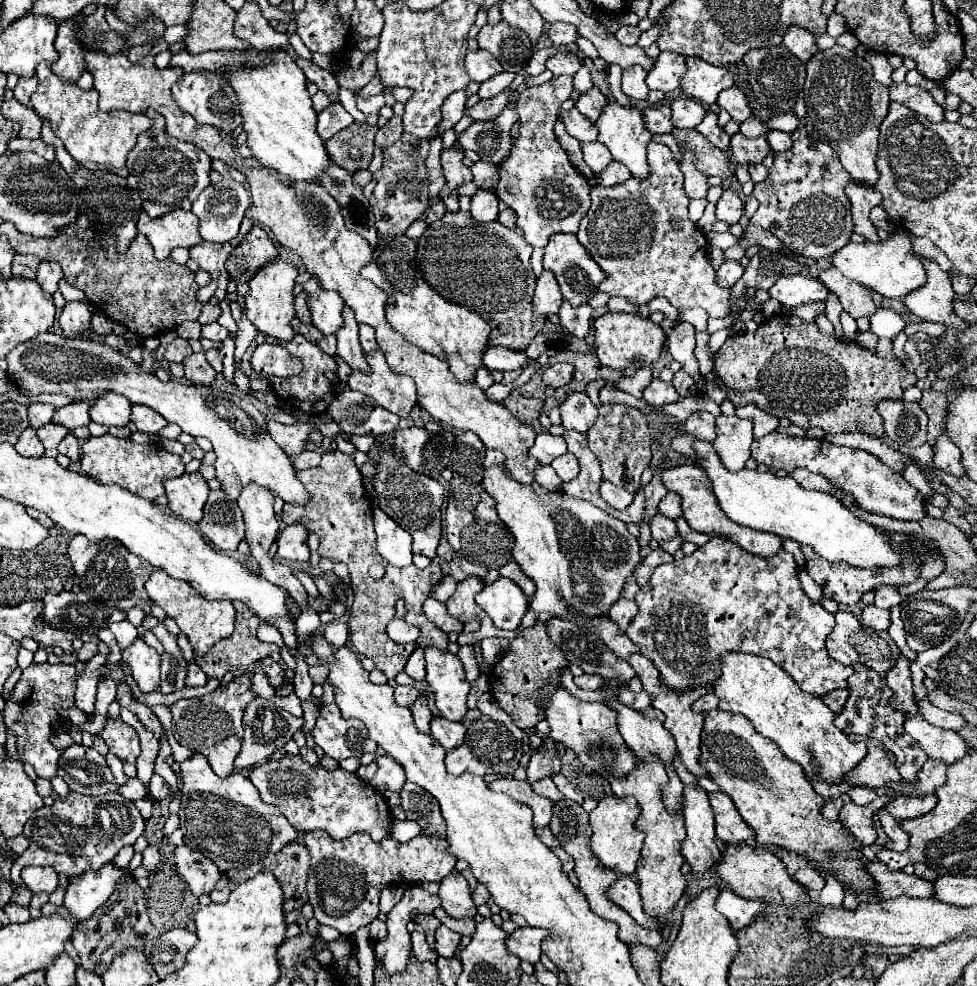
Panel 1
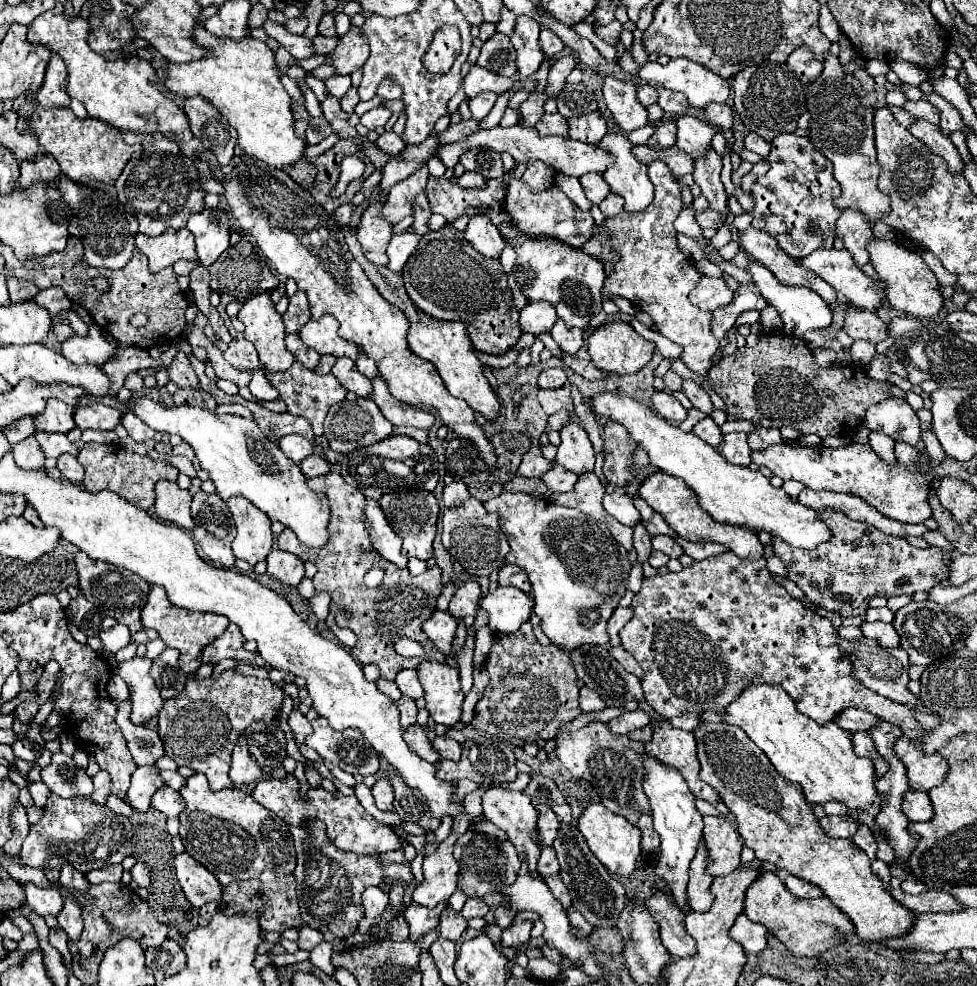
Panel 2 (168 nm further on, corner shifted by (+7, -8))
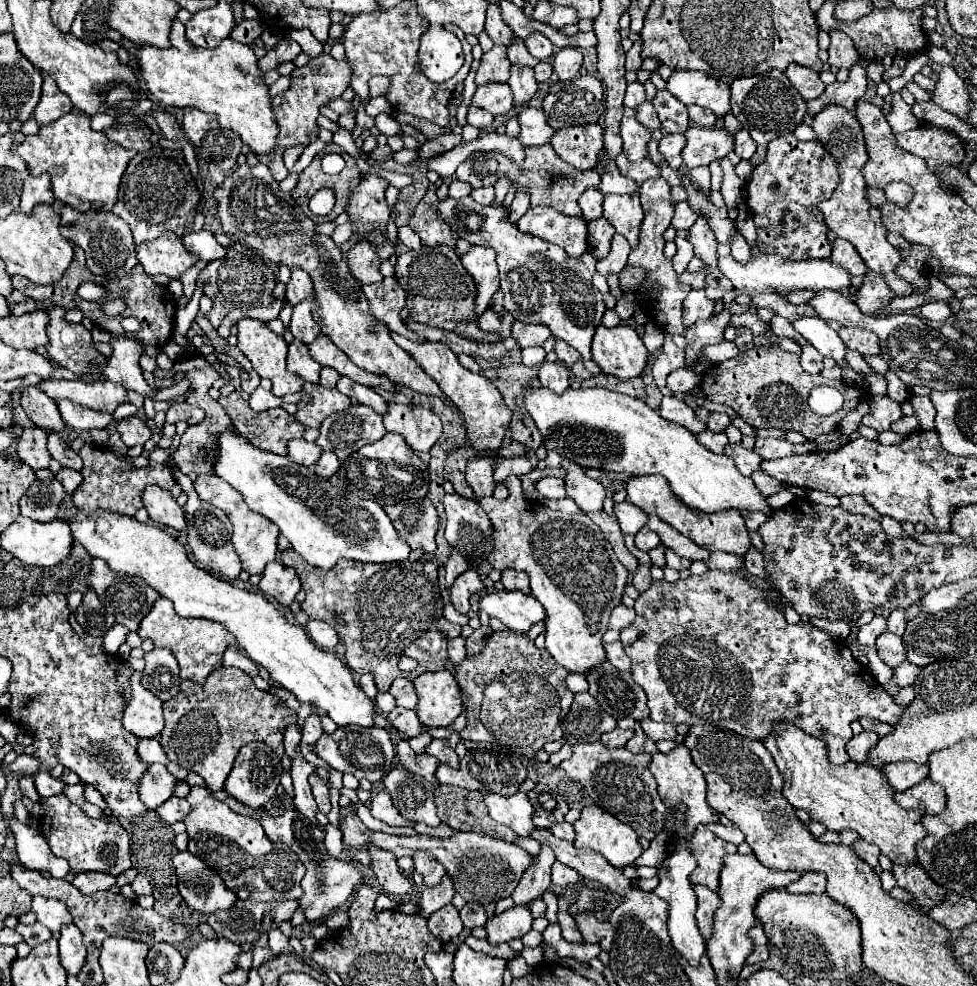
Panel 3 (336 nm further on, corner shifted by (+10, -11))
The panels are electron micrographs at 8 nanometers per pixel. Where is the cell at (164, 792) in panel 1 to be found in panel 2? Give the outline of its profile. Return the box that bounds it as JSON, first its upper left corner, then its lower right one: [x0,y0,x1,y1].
[151,786,185,818]

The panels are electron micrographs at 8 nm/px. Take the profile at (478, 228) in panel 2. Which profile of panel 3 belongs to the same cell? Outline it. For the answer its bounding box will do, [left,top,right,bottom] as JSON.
[462,245,500,317]

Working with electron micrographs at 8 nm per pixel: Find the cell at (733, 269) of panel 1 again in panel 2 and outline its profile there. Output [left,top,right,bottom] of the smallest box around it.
[689,276,733,310]

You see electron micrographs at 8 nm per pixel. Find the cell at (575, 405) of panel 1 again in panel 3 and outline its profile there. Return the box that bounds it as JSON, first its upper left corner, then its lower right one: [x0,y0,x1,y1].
[562,461,606,513]

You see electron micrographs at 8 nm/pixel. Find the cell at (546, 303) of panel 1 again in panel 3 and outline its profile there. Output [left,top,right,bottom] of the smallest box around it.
[512,321,552,349]

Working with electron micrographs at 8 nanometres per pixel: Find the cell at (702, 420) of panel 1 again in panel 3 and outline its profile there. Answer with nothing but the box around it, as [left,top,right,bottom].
[696,431,728,453]

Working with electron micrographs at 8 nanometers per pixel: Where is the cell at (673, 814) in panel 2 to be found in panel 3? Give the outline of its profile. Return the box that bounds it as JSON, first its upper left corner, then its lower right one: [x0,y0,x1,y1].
[654,837,706,967]

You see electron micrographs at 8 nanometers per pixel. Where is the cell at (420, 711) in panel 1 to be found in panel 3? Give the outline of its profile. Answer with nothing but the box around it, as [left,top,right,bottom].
[396,741,438,787]

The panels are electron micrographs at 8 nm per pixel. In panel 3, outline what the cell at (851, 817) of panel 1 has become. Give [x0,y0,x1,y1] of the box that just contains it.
[852,839,880,867]

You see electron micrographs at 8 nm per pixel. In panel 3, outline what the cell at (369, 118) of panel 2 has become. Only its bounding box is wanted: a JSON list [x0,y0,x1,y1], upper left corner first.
[376,113,402,137]

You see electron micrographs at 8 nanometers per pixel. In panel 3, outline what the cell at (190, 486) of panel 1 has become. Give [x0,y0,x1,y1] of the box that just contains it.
[142,485,186,531]

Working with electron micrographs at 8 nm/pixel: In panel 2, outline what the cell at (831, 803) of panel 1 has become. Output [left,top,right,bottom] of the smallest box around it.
[819,816,857,838]

